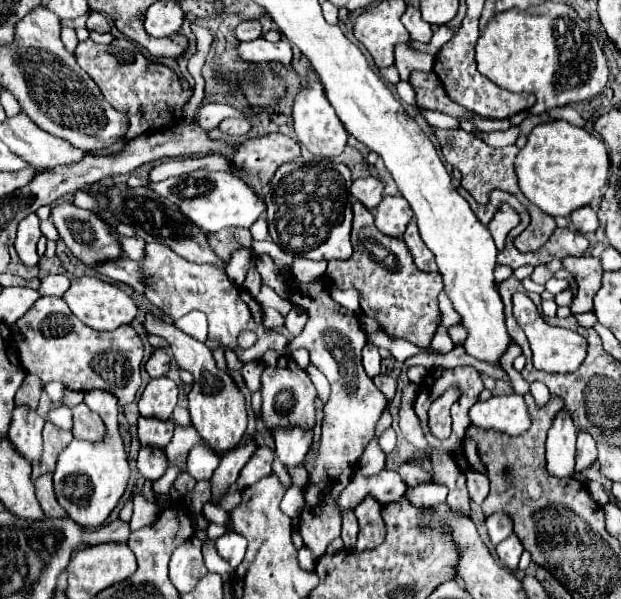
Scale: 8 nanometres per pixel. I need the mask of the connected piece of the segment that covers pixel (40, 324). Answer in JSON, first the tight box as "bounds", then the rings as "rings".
{"bounds":[17,296,143,406],"rings":[[[41,296],[33,308],[17,320],[17,326],[25,336],[25,344],[19,344],[19,360],[25,370],[39,376],[43,384],[57,380],[77,392],[101,388],[117,396],[121,406],[133,402],[141,386],[139,366],[143,360],[143,342],[131,324],[119,326],[113,332],[97,332],[85,326],[63,298]]]}

